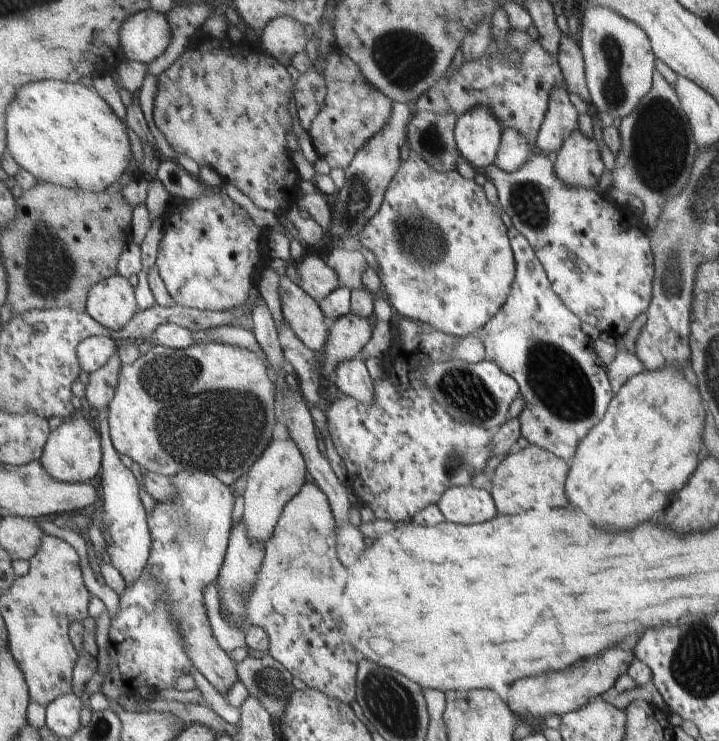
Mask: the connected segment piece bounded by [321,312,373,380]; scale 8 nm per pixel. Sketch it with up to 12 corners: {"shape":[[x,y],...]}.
{"shape":[[353,312],[330,324],[321,354],[324,380],[359,357],[373,326]]}

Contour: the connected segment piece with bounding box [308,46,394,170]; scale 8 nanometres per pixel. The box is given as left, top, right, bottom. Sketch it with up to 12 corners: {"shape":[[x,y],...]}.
{"shape":[[335,46],[308,134],[346,170],[386,128],[390,98]]}

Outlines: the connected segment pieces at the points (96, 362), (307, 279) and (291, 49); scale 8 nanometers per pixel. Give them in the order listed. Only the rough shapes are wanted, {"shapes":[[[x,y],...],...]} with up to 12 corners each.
{"shapes":[[[96,335],[77,350],[82,370],[91,374],[119,351],[117,339]],[[308,250],[299,286],[317,302],[340,288],[338,273]],[[278,17],[263,30],[261,49],[291,69],[307,46],[305,26]]]}

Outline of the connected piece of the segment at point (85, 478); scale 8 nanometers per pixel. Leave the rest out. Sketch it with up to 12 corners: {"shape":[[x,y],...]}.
{"shape":[[75,413],[50,433],[40,462],[56,480],[102,475],[94,418]]}

